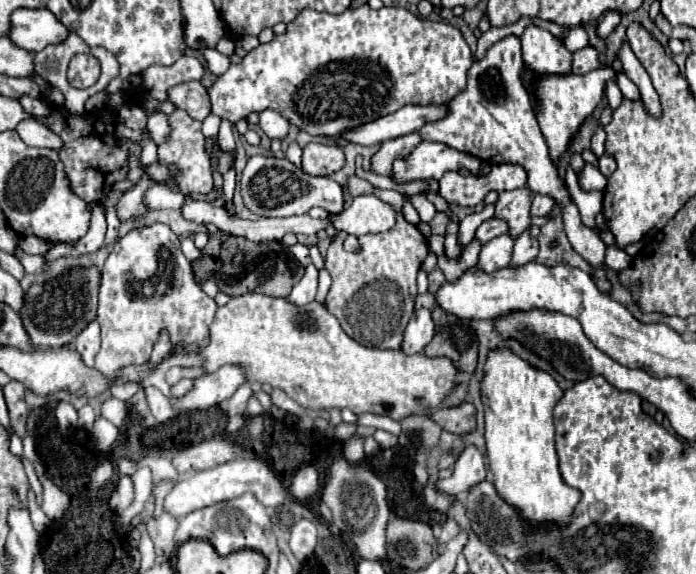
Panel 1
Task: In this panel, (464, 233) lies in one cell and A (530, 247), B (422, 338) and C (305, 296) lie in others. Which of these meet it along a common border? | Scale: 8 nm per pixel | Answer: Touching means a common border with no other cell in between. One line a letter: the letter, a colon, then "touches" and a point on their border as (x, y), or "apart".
A: apart
B: apart
C: apart

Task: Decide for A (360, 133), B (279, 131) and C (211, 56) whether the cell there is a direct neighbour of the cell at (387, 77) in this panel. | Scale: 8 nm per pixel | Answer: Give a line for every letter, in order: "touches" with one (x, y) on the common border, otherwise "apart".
A: touches (390, 112)
B: touches (277, 111)
C: touches (226, 71)

